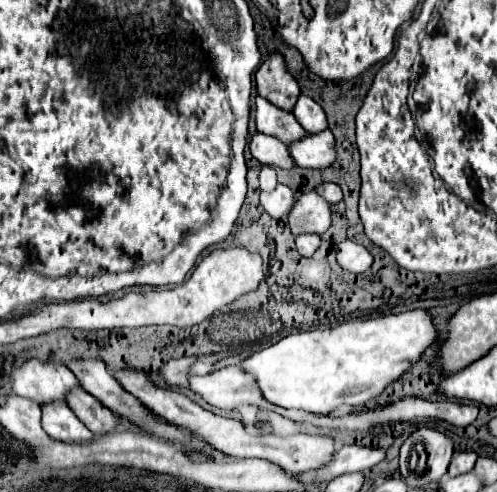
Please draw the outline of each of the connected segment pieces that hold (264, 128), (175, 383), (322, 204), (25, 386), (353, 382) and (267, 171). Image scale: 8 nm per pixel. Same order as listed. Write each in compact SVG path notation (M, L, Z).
M255 96L255 124L259 132L265 132L269 136L277 136L281 142L289 144L301 136L305 136L305 130L301 124L295 120L291 112L285 112L277 106L273 106L269 100L263 96Z
M173 358L165 362L159 370L159 376L167 382L171 388L185 388L185 376L187 368L195 362L195 358Z
M305 192L301 198L297 198L289 212L289 226L295 236L305 232L323 234L331 226L329 202L317 196L317 192Z
M29 360L23 368L13 370L13 392L17 396L29 398L39 406L51 402L67 402L67 394L81 386L77 376L61 364L41 364L39 360Z
M413 310L403 314L389 314L373 320L349 320L339 324L337 328L325 330L307 330L285 336L277 344L259 350L239 362L237 366L251 374L263 394L263 398L281 408L297 408L311 414L331 414L341 406L363 406L367 400L375 398L383 392L387 384L397 380L403 372L407 372L415 362L419 362L421 354L437 340L437 332L433 328L431 316L425 310Z
M263 164L261 172L259 172L259 184L261 190L273 190L277 186L277 176L275 176L275 168Z

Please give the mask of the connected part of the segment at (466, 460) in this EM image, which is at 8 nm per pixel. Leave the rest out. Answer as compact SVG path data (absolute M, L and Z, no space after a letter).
M461 452L461 454L457 454L451 460L451 464L449 464L449 476L459 476L459 474L471 472L473 466L475 466L475 460L477 460L475 452Z

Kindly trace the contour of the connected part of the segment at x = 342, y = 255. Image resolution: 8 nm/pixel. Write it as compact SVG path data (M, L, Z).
M343 240L337 246L337 262L347 272L363 274L373 264L373 256L363 246L359 246L351 240Z

